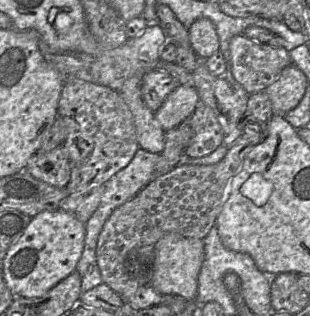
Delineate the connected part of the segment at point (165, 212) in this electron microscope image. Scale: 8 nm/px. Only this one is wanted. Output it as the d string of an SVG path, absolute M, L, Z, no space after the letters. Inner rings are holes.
M245 125L236 142L227 150L225 157L213 165L192 165L180 163L171 171L155 177L132 199L117 207L106 220L99 234L96 247L96 260L103 283L108 285L122 298L134 294L143 286L151 285L154 264L154 248L165 234L177 232L185 237L203 239L215 225L217 216L227 200L229 185L250 150L265 136L265 126Z

